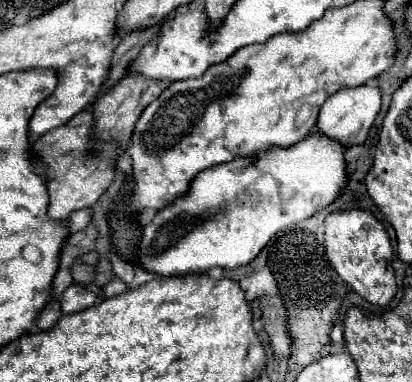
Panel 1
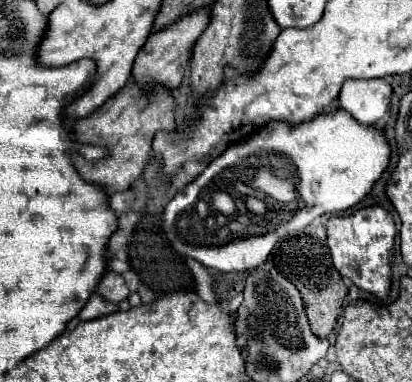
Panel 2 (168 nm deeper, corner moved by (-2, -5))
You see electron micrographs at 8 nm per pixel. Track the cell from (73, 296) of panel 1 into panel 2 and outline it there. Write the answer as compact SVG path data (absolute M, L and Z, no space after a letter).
M96 291L90 295L88 303L82 307L82 311L78 313L78 319L80 321L88 321L88 319L96 319L96 317L104 317L104 315L110 315L116 311L116 303L108 301L108 299L102 299Z

